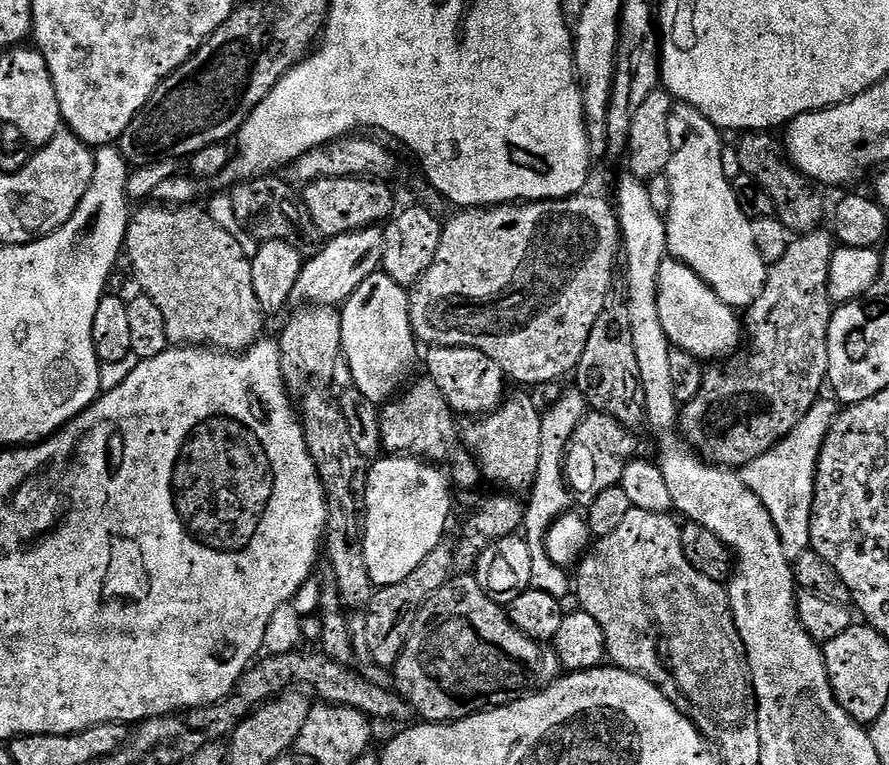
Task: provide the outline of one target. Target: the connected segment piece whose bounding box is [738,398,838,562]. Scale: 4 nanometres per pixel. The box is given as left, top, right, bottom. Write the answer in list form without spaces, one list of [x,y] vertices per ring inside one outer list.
[[[835,399],[817,400],[806,414],[806,418],[802,418],[798,426],[794,426],[794,430],[787,438],[775,444],[766,454],[754,458],[754,462],[750,462],[738,472],[738,475],[744,479],[744,485],[760,499],[762,506],[766,506],[780,535],[784,553],[792,562],[810,548],[810,522],[816,489],[816,467],[822,442],[832,423],[836,421],[837,415],[838,404]]]

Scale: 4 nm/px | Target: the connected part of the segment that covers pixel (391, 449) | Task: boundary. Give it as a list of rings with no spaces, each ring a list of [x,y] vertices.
[[[427,378],[413,379],[406,390],[380,408],[380,443],[388,454],[411,454],[428,462],[448,460],[461,447],[457,417],[446,402],[442,390]]]

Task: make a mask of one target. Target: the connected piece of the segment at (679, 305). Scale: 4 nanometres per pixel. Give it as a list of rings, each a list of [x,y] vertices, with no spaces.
[[[668,262],[665,263],[664,269],[658,270],[658,298],[656,301],[658,302],[658,318],[662,320],[662,330],[666,330],[669,345],[675,346],[679,351],[689,352],[691,356],[707,362],[707,360],[714,359],[715,356],[725,355],[724,357],[727,357],[739,349],[736,347],[740,344],[741,317],[739,320],[736,317],[739,315],[734,309],[726,306],[722,298],[718,298],[718,294],[714,294],[714,290],[710,290],[710,286],[706,286],[706,282],[702,282],[702,278],[698,278],[698,274],[694,274],[694,270],[690,270],[685,264]]]

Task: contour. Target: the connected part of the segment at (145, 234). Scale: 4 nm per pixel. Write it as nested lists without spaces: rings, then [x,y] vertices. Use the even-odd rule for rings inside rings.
[[[156,206],[160,208],[144,208],[140,213],[133,215],[128,221],[128,238],[126,241],[126,260],[132,263],[132,272],[136,275],[136,280],[140,283],[139,291],[143,295],[149,296],[158,306],[162,313],[162,319],[166,322],[166,338],[172,346],[207,346],[213,350],[230,352],[233,354],[243,354],[245,350],[251,348],[256,343],[260,332],[260,318],[262,311],[259,306],[258,298],[254,294],[253,281],[251,278],[251,259],[244,253],[242,246],[234,238],[234,234],[226,234],[214,218],[208,216],[203,207],[197,206]]]

